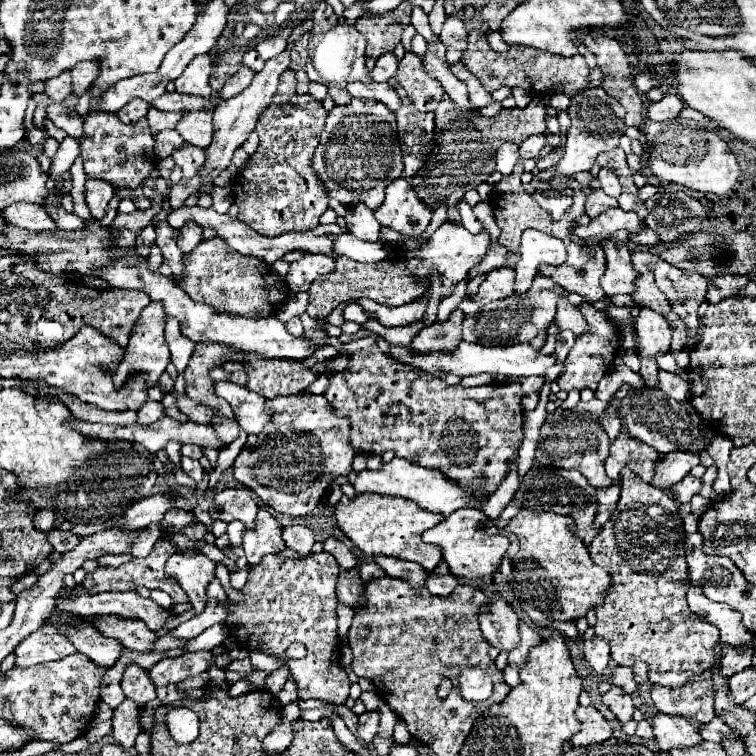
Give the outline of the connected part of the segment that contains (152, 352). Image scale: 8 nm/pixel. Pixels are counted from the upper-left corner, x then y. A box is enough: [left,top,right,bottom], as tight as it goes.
[113,302,171,390]

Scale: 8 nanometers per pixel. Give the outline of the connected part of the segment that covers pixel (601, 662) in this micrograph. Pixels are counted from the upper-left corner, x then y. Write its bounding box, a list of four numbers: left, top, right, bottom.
[585,636,609,674]

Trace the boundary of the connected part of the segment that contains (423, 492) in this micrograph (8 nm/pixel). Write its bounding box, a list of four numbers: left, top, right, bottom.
[353,458,483,516]

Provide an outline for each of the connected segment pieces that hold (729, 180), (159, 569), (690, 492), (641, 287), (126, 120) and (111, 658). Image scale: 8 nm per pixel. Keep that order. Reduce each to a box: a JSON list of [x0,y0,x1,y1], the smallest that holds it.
[[669,135,741,194],[83,534,199,603],[673,476,701,504],[631,272,669,314],[117,100,149,124],[59,624,123,668]]

